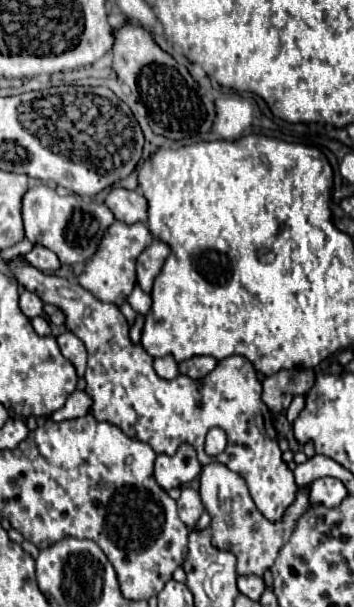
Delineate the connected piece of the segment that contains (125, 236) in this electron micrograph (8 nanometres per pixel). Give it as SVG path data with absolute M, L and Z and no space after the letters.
M116 220L112 226L106 228L96 254L90 260L86 260L84 270L78 276L78 284L82 288L90 290L96 298L114 302L116 306L120 306L136 284L136 270L134 270L136 258L150 242L152 242L152 234L148 232L144 222L136 222L136 224L128 226L128 224Z

